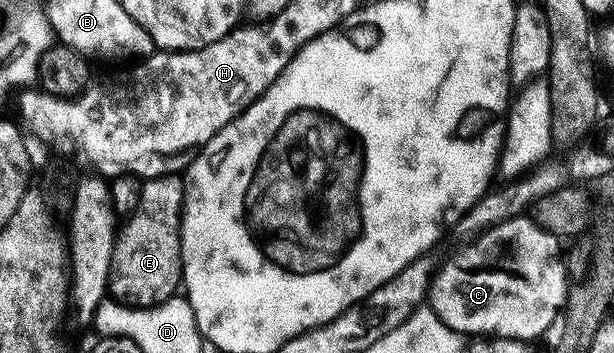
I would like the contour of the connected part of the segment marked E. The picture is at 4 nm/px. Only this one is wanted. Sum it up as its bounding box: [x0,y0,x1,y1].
[107,175,184,308]

